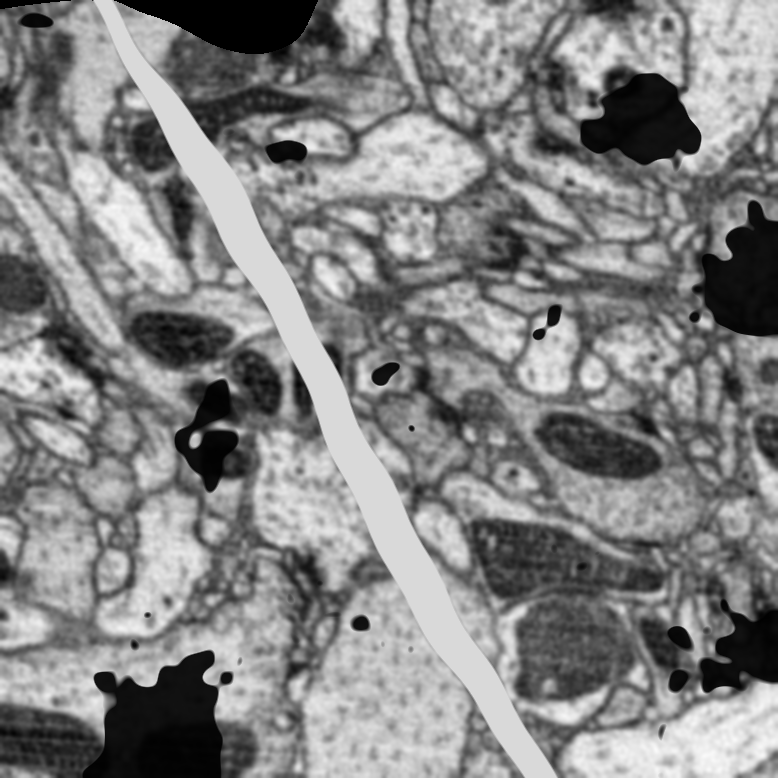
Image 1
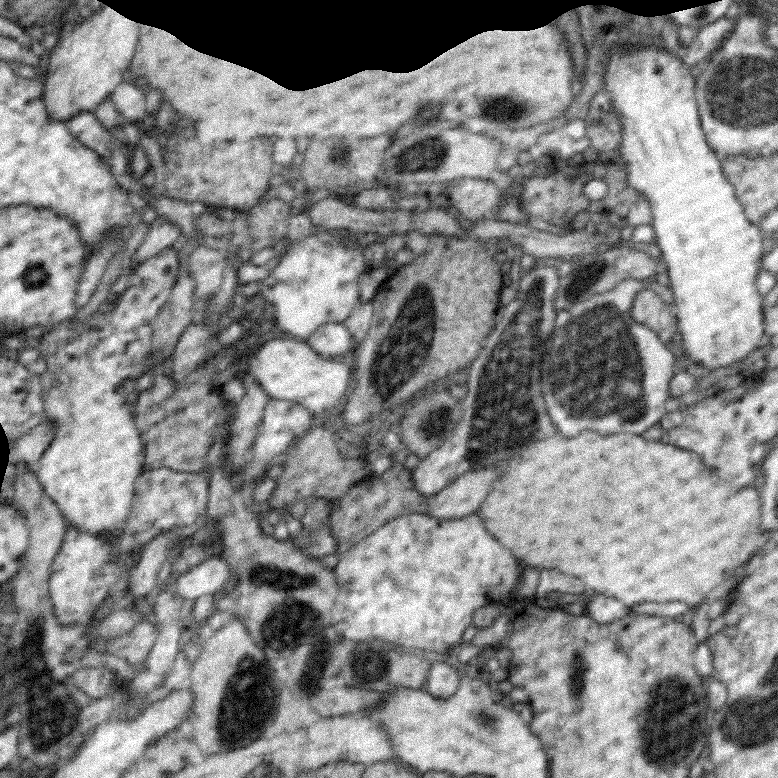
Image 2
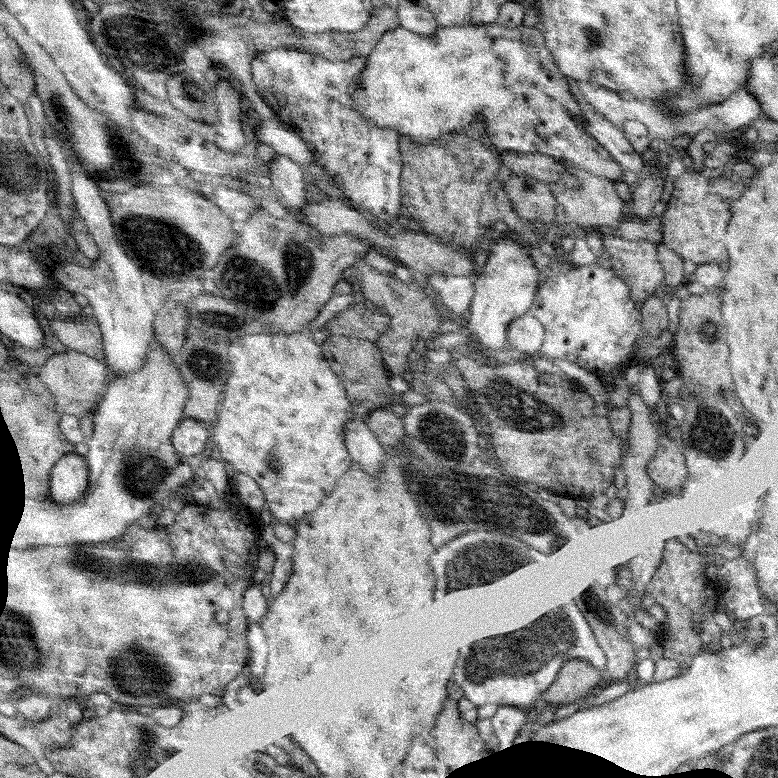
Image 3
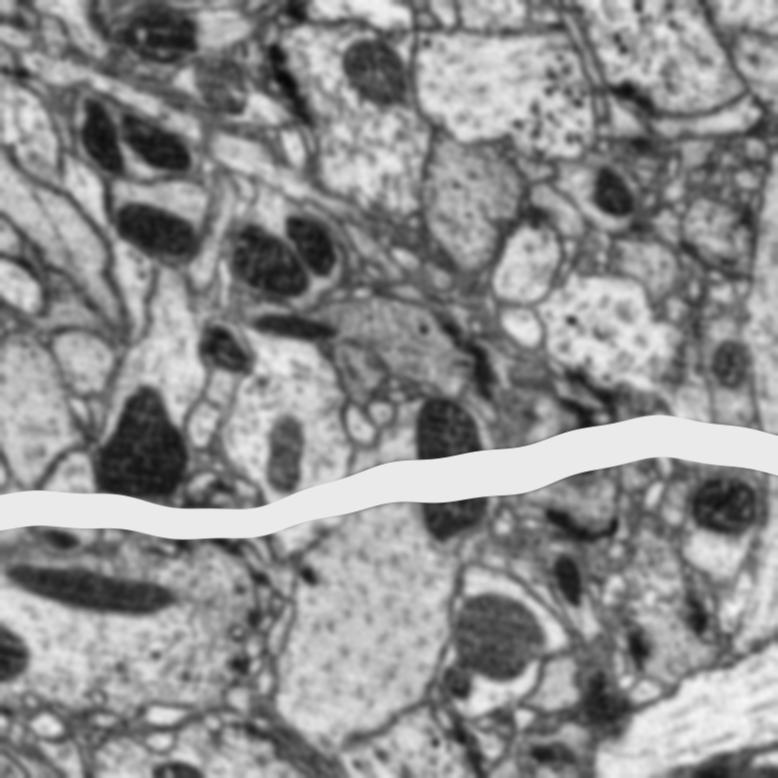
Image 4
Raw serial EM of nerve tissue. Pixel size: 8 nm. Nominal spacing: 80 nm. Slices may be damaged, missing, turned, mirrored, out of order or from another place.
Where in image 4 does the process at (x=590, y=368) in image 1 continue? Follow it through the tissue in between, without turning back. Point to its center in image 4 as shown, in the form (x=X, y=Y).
(x=521, y=323)

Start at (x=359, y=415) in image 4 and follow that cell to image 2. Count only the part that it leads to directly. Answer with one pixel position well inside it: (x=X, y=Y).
(x=460, y=498)

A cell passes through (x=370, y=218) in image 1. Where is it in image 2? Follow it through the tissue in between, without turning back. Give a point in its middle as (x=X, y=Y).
(x=143, y=577)

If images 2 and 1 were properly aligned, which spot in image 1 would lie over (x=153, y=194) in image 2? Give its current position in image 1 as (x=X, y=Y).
(x=715, y=190)

